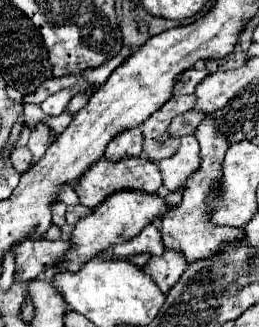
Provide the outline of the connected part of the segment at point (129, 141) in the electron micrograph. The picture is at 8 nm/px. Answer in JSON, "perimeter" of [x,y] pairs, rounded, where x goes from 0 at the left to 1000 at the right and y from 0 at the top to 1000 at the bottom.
{"perimeter":[[[541,385],[486,398],[479,410],[456,410],[409,453],[402,483],[425,495],[456,495],[494,477],[541,477],[548,465],[548,398]]]}

